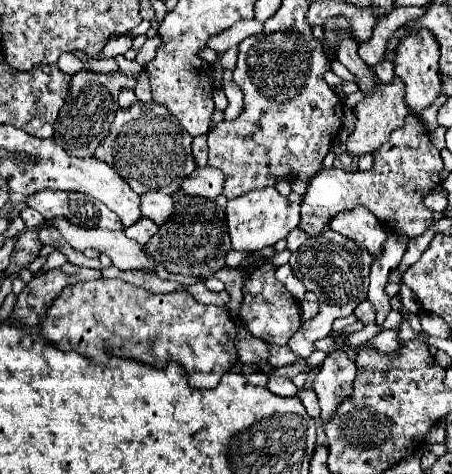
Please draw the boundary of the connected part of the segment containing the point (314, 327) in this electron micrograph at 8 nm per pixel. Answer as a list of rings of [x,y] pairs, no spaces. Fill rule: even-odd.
[[[324,229],[320,235],[310,237],[300,249],[296,249],[290,257],[290,267],[294,275],[304,283],[308,291],[314,291],[318,295],[318,315],[314,315],[310,321],[304,321],[300,331],[296,331],[288,347],[302,359],[306,359],[314,351],[314,341],[330,335],[332,323],[338,317],[348,317],[354,313],[356,305],[368,297],[368,273],[372,265],[372,253],[356,245],[352,239],[338,235],[332,229]]]

